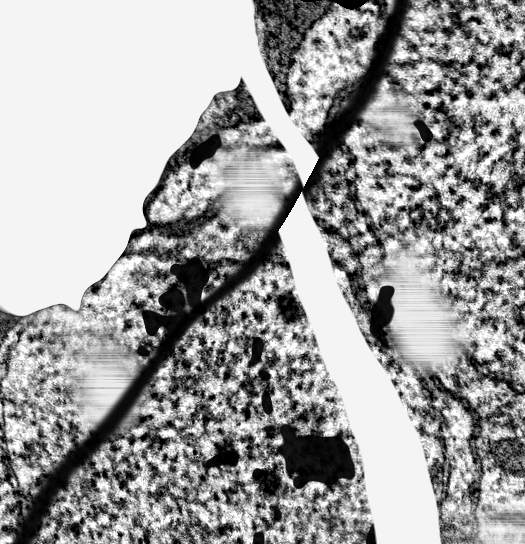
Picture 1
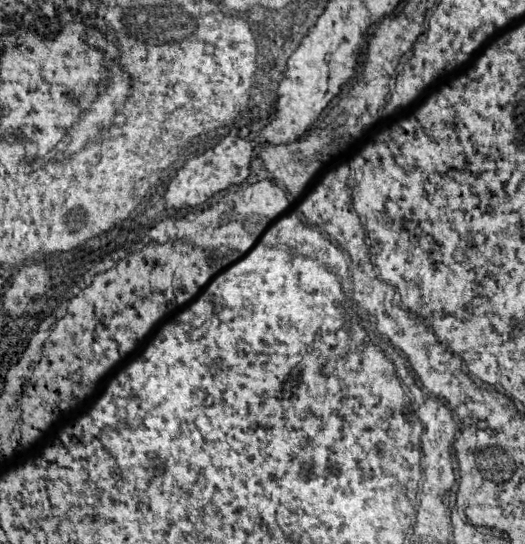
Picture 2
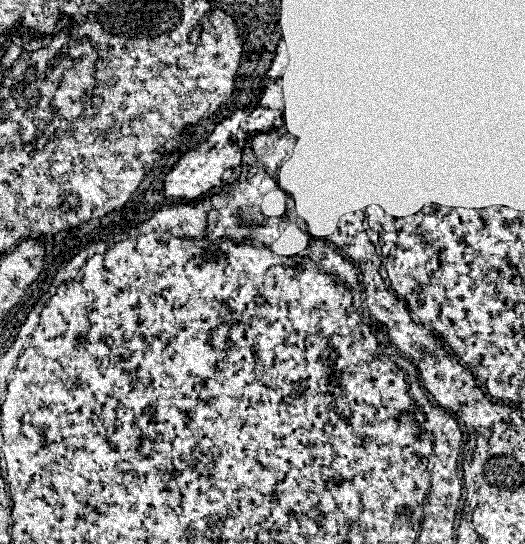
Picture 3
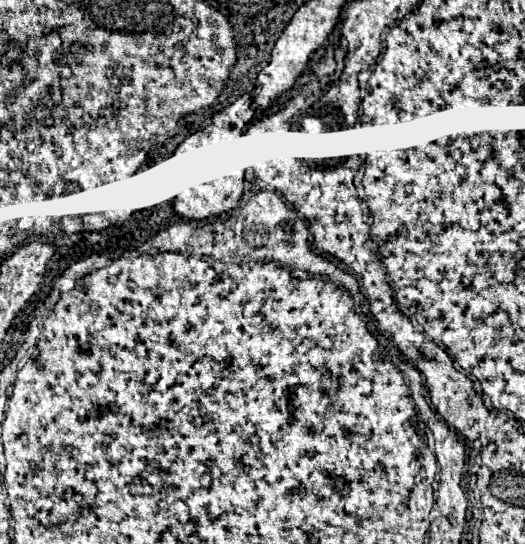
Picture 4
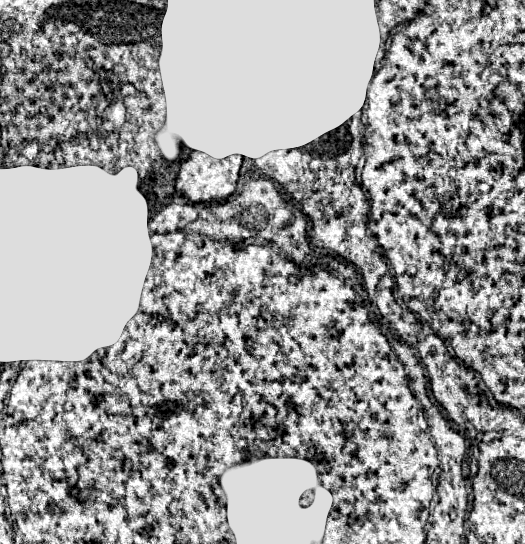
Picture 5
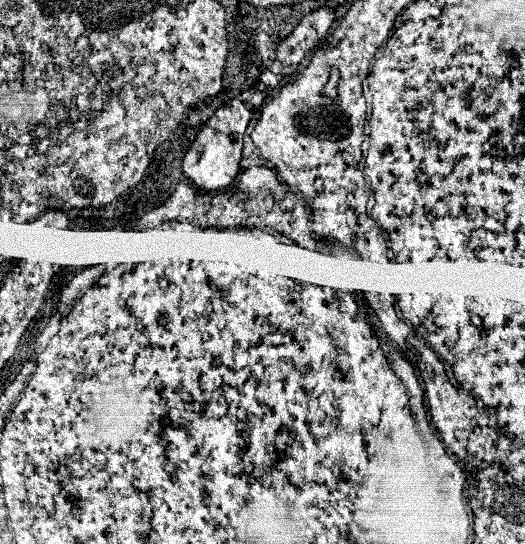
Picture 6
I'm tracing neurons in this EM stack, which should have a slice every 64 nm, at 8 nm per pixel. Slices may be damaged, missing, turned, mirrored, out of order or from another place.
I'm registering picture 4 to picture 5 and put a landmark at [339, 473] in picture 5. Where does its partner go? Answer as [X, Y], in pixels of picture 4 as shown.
[341, 485]

